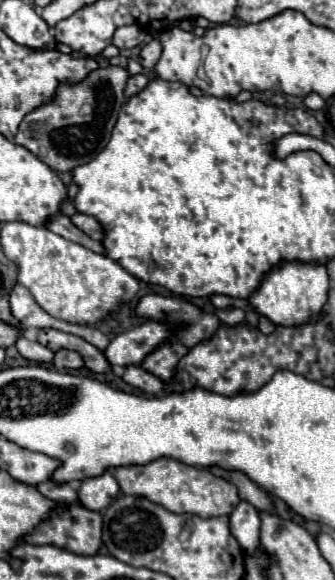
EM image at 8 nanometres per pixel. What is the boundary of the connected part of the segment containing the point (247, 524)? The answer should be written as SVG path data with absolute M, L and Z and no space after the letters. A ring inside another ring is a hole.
M241 501L229 515L231 535L237 539L245 553L255 553L259 547L259 511L249 503Z

